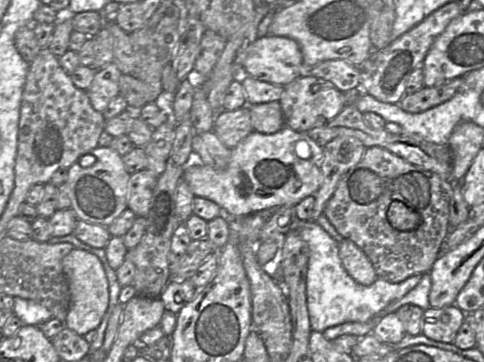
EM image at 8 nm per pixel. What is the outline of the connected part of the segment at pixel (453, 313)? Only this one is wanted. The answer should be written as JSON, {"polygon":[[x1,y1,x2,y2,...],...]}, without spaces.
{"polygon":[[455,304,442,308,429,307,424,311,422,333,429,339,453,343,466,313]]}

